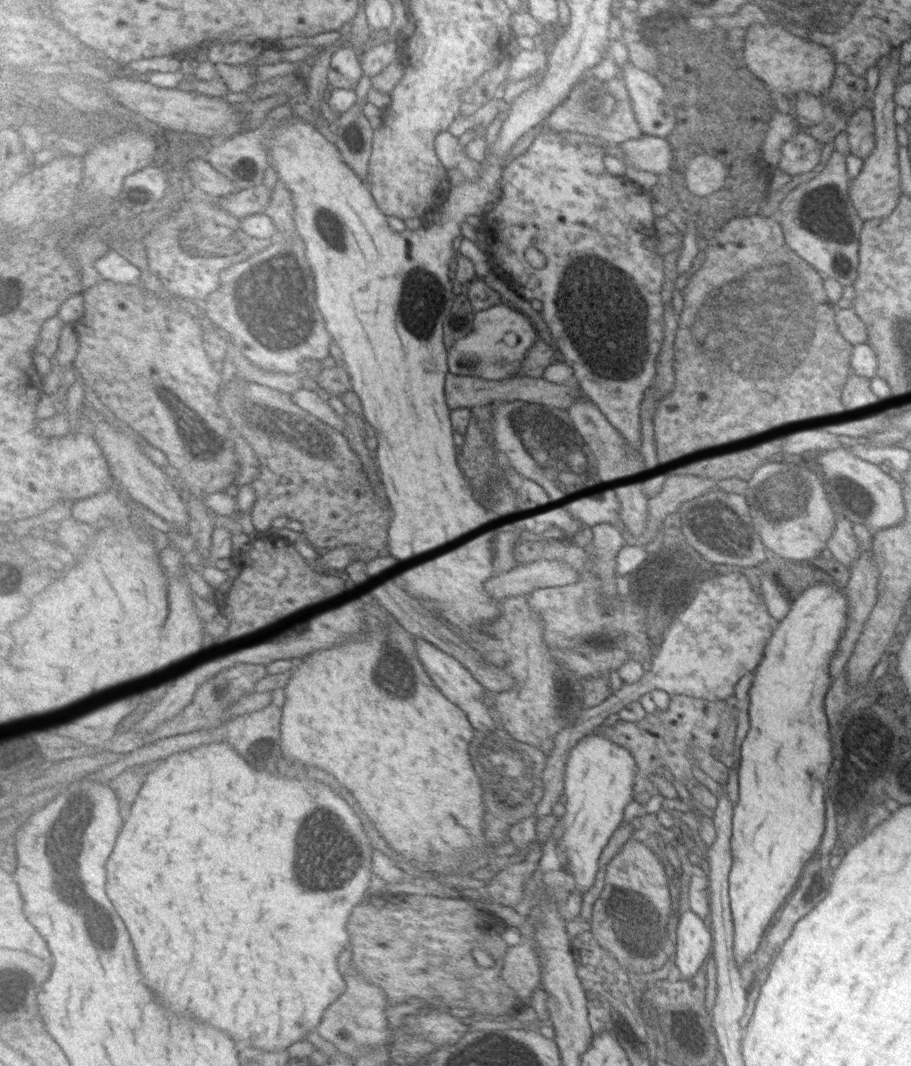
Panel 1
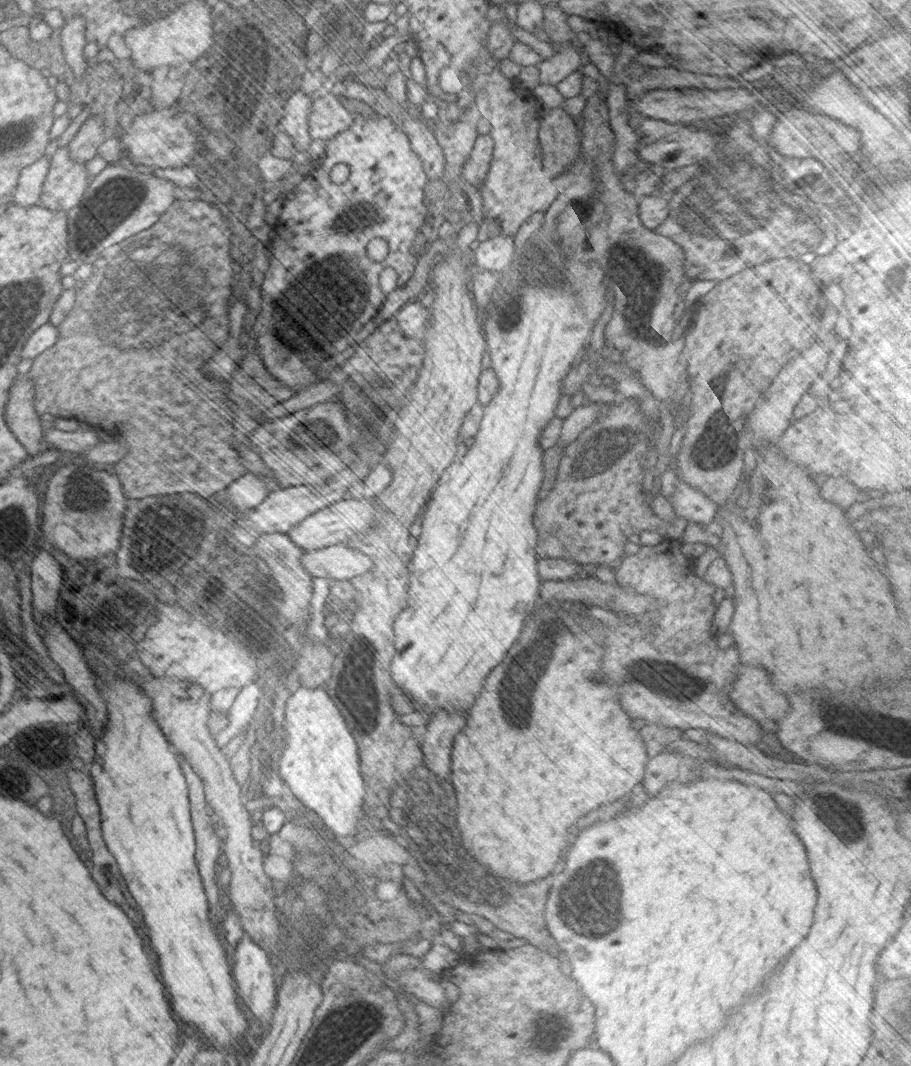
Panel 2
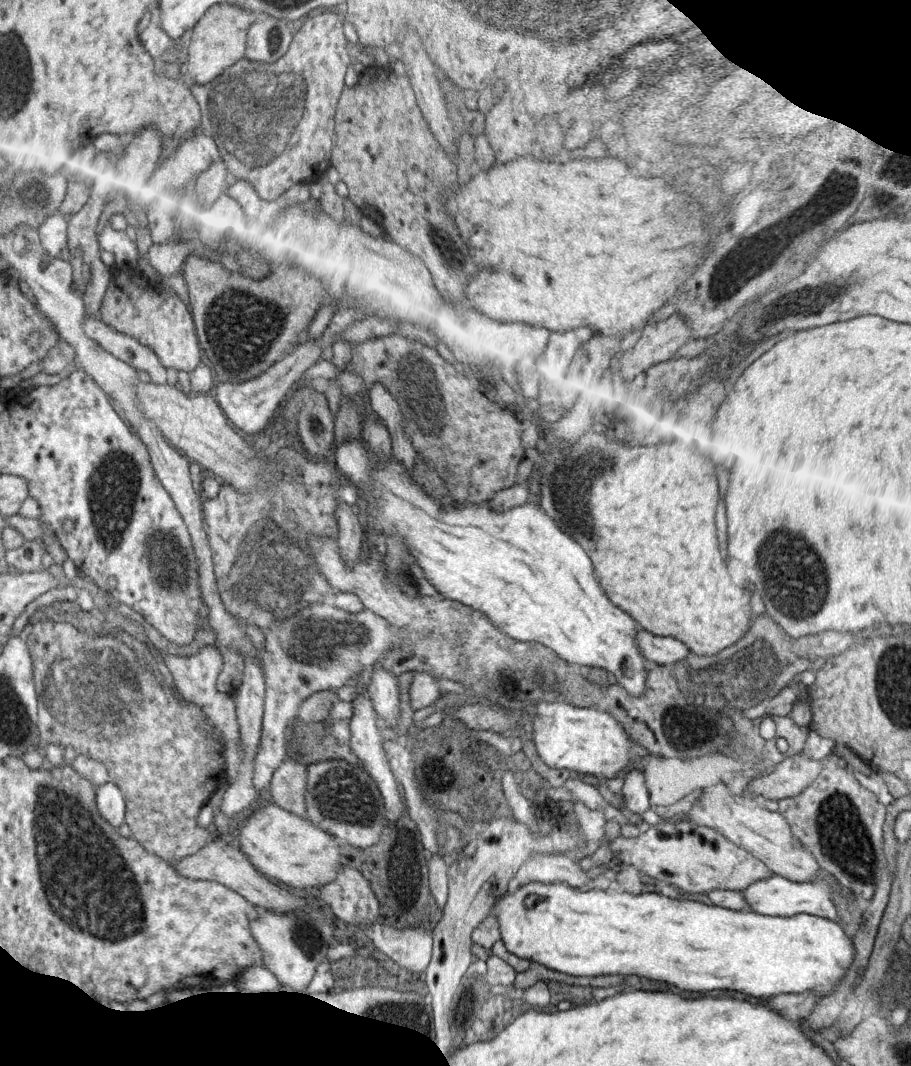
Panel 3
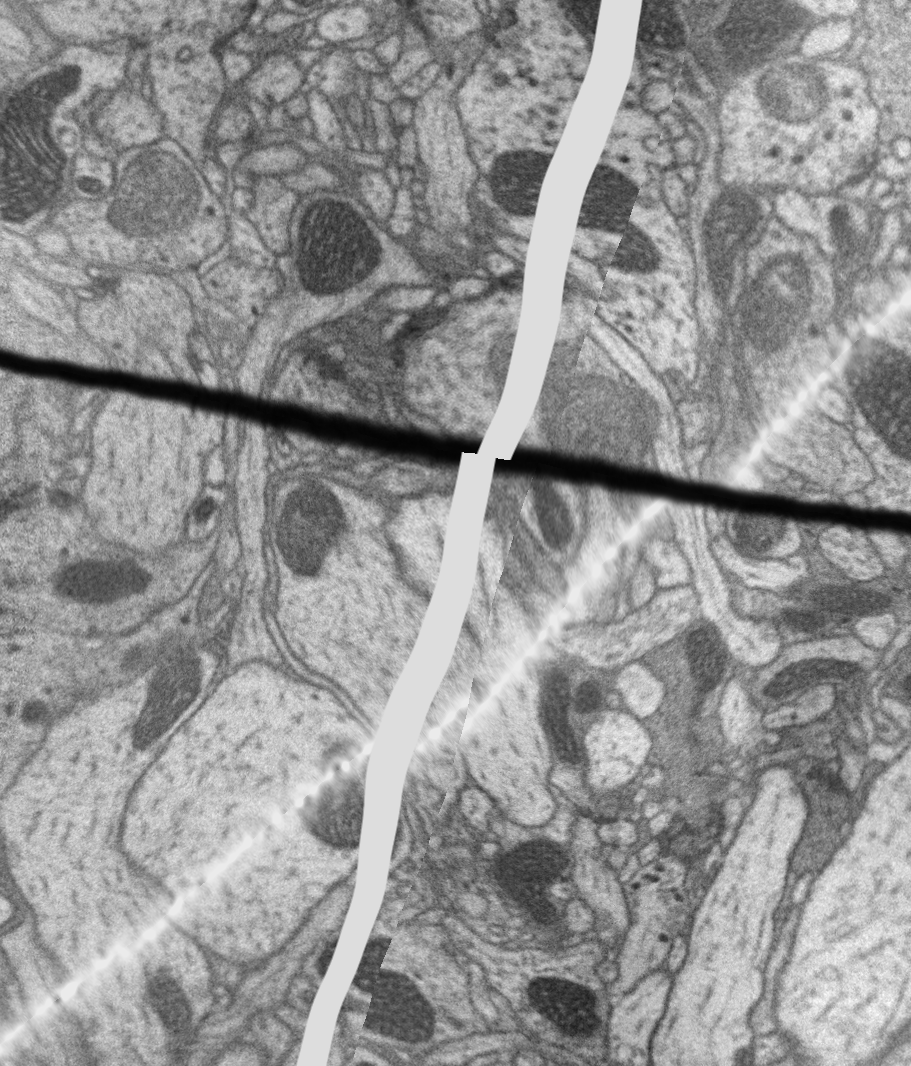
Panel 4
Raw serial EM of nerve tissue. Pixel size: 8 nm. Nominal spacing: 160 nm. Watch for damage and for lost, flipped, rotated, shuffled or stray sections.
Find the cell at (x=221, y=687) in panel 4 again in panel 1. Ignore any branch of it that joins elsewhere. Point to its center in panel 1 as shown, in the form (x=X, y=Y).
(x=231, y=893)

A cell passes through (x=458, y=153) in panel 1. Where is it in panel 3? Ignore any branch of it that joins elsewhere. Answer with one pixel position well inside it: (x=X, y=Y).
(x=121, y=345)

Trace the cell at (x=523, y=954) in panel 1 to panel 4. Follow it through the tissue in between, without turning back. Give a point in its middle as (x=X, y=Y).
(x=578, y=920)

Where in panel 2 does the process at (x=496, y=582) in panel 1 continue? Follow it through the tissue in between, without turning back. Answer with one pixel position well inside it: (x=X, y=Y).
(x=337, y=562)

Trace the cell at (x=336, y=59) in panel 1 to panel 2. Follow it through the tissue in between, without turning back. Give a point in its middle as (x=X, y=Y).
(x=551, y=72)

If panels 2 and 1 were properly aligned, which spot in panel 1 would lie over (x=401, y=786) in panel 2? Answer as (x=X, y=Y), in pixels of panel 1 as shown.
(x=527, y=762)

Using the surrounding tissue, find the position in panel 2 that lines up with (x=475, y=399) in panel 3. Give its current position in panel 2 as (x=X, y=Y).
(x=615, y=494)

